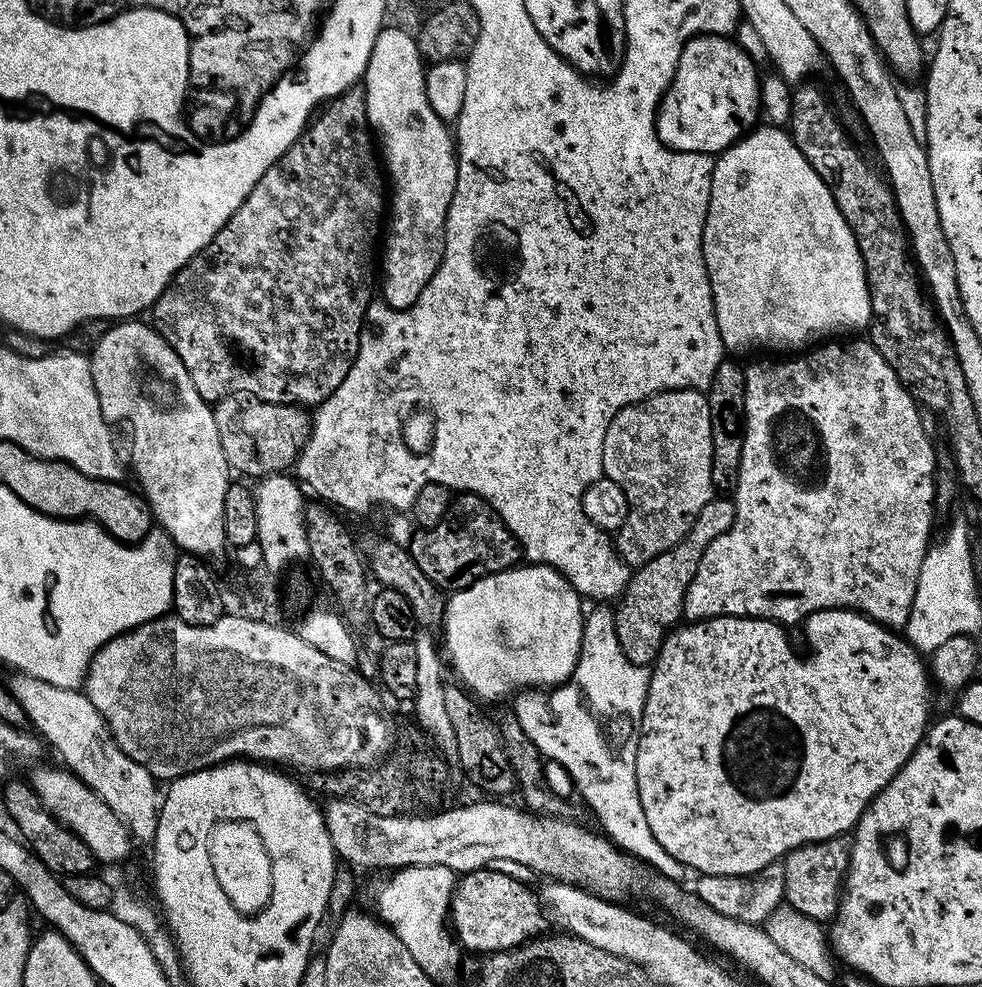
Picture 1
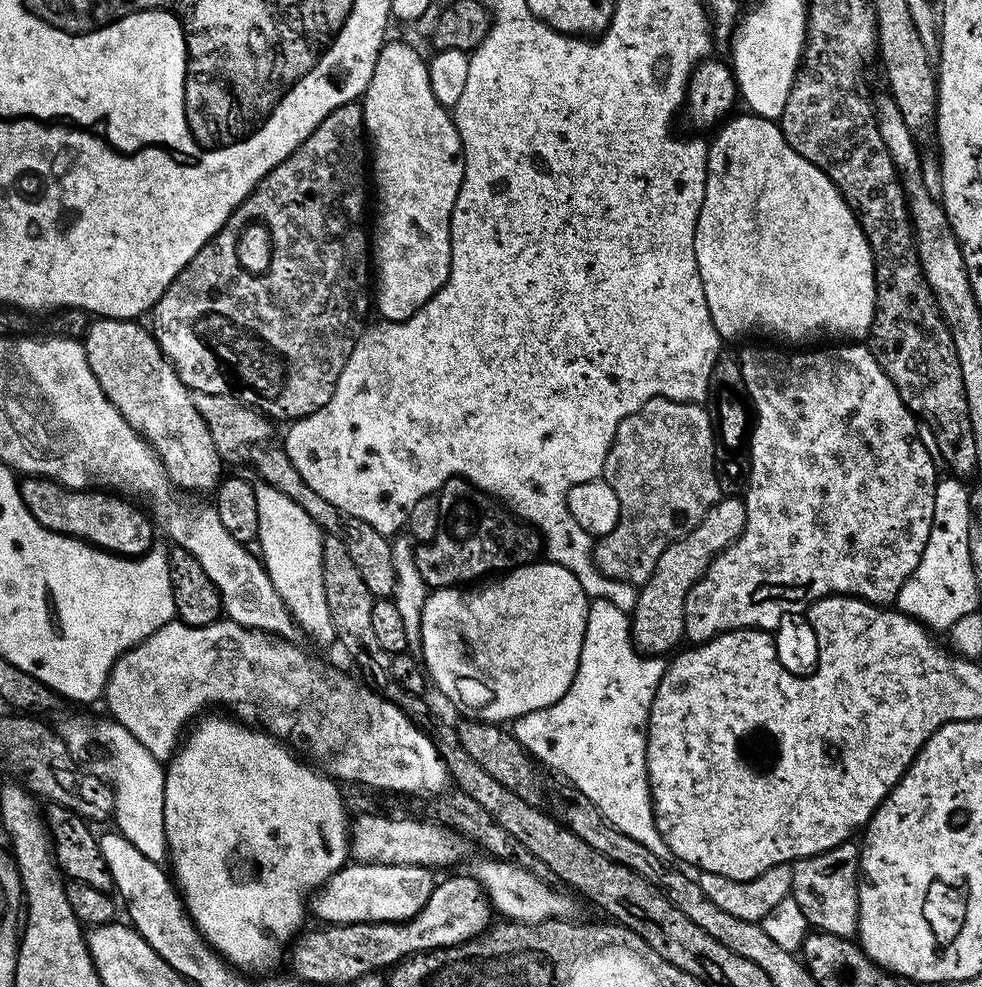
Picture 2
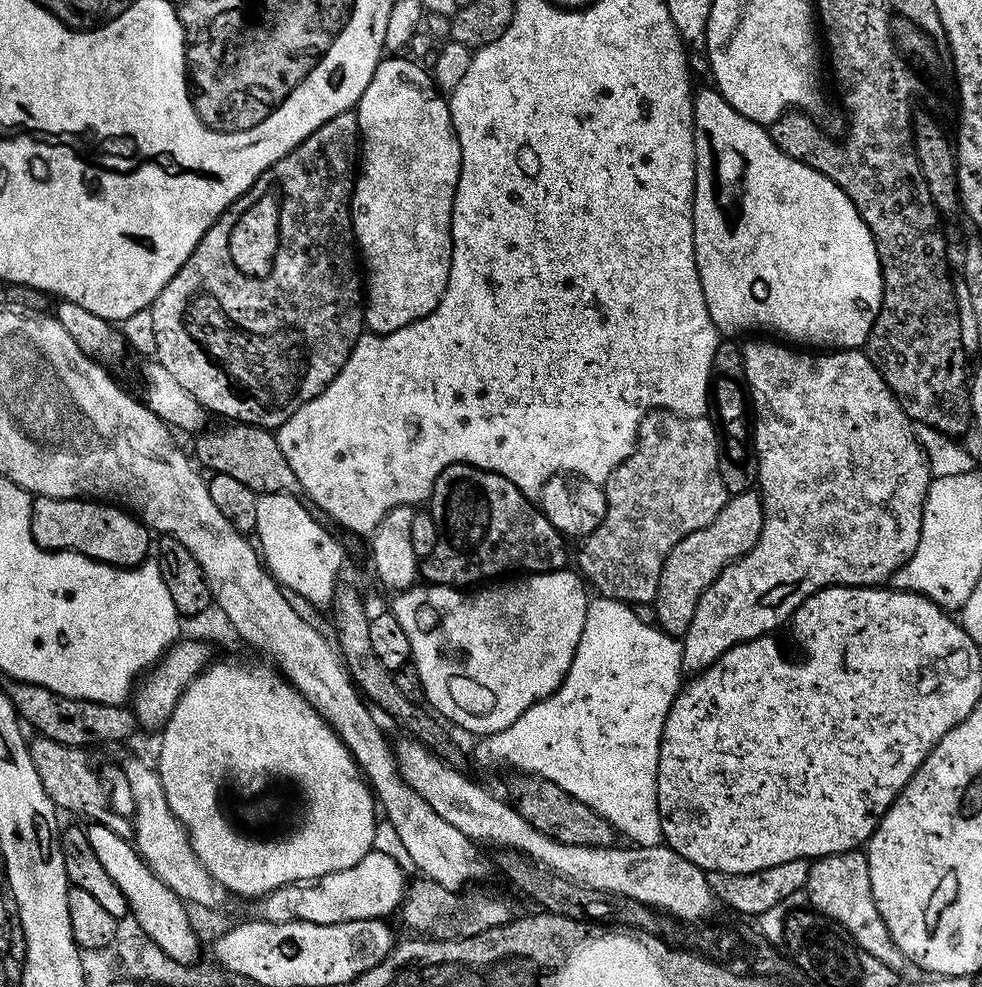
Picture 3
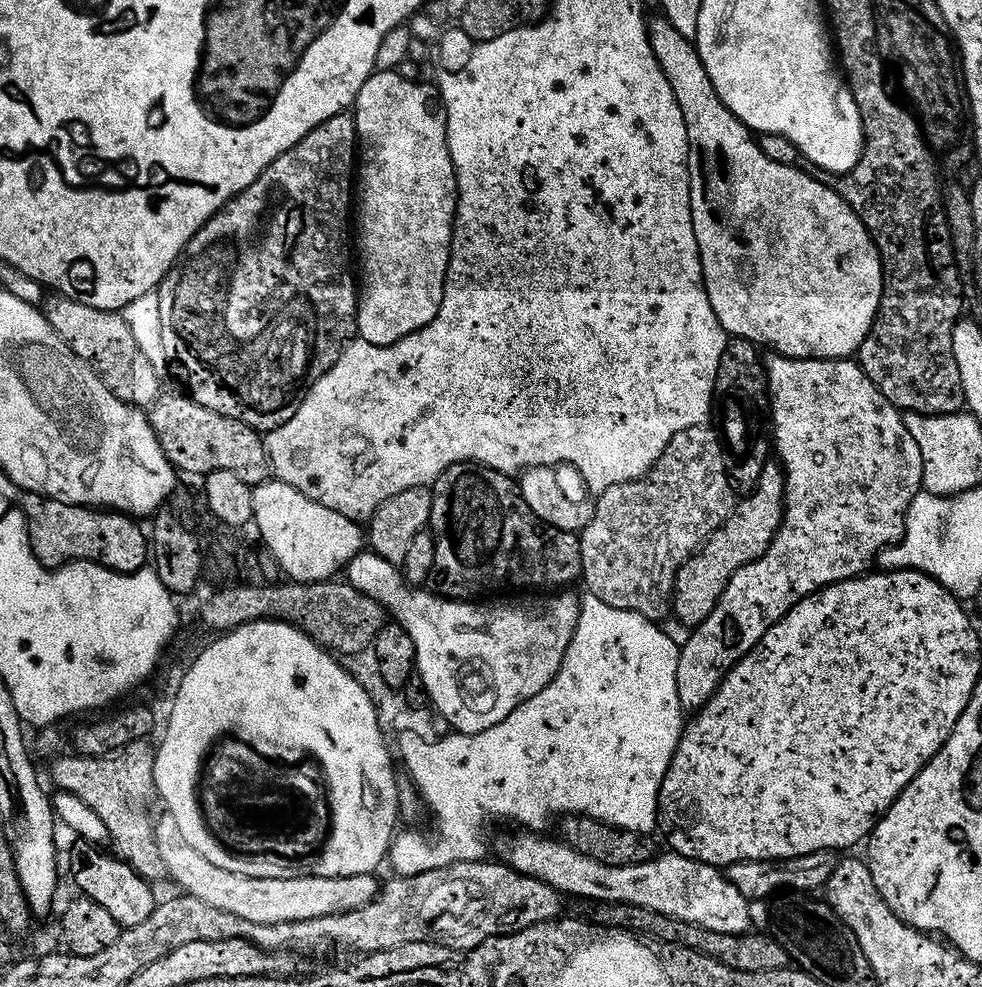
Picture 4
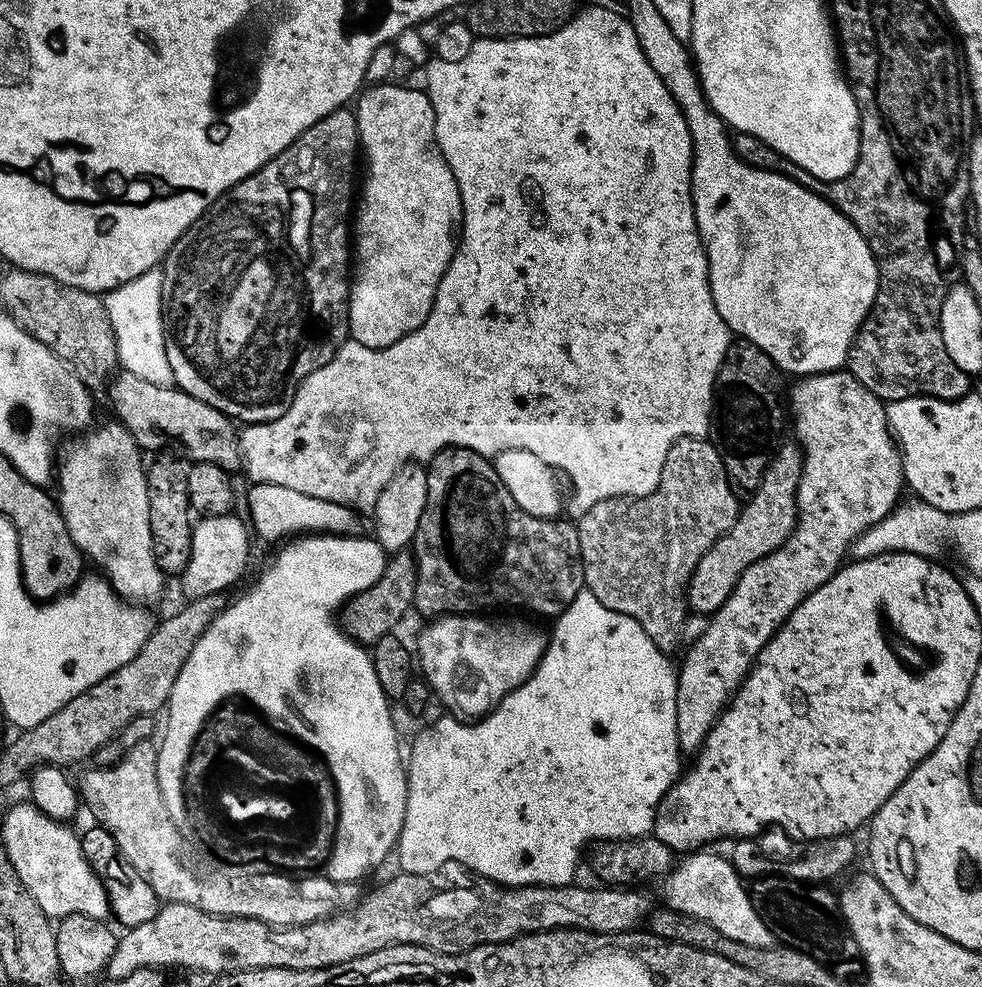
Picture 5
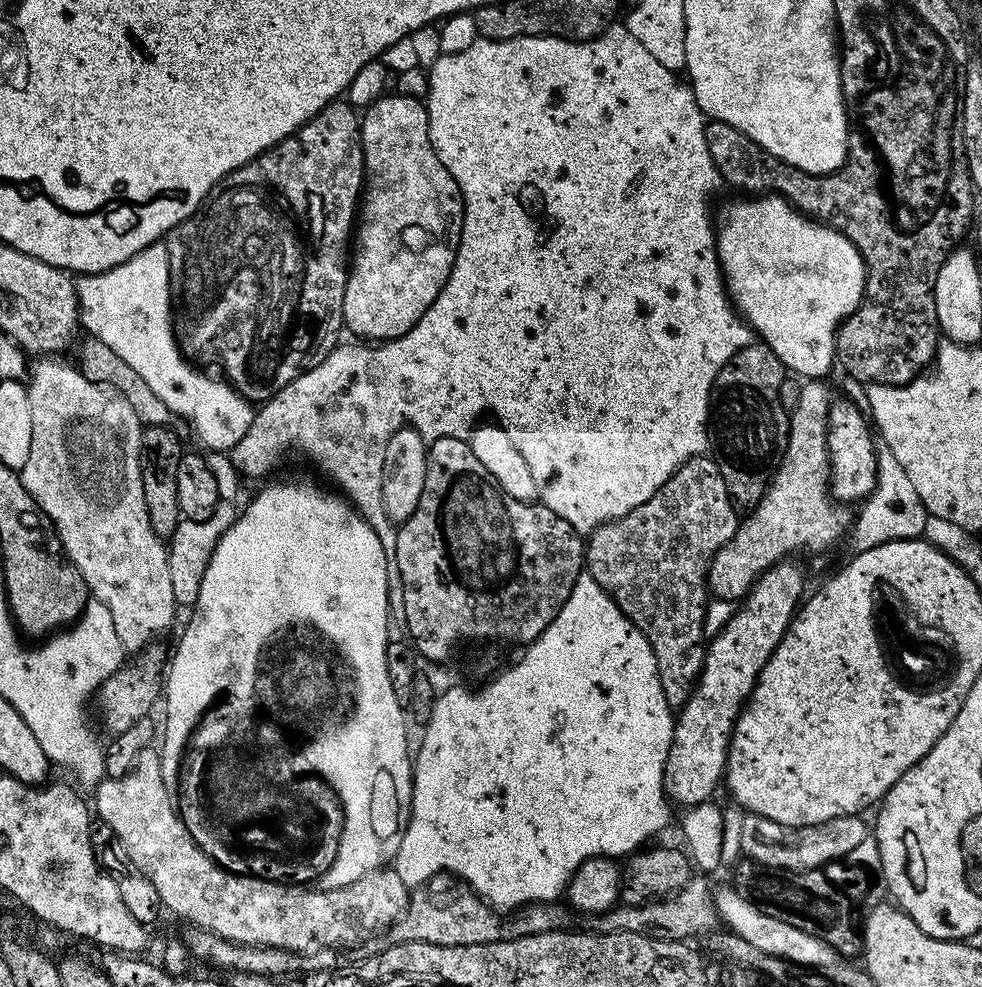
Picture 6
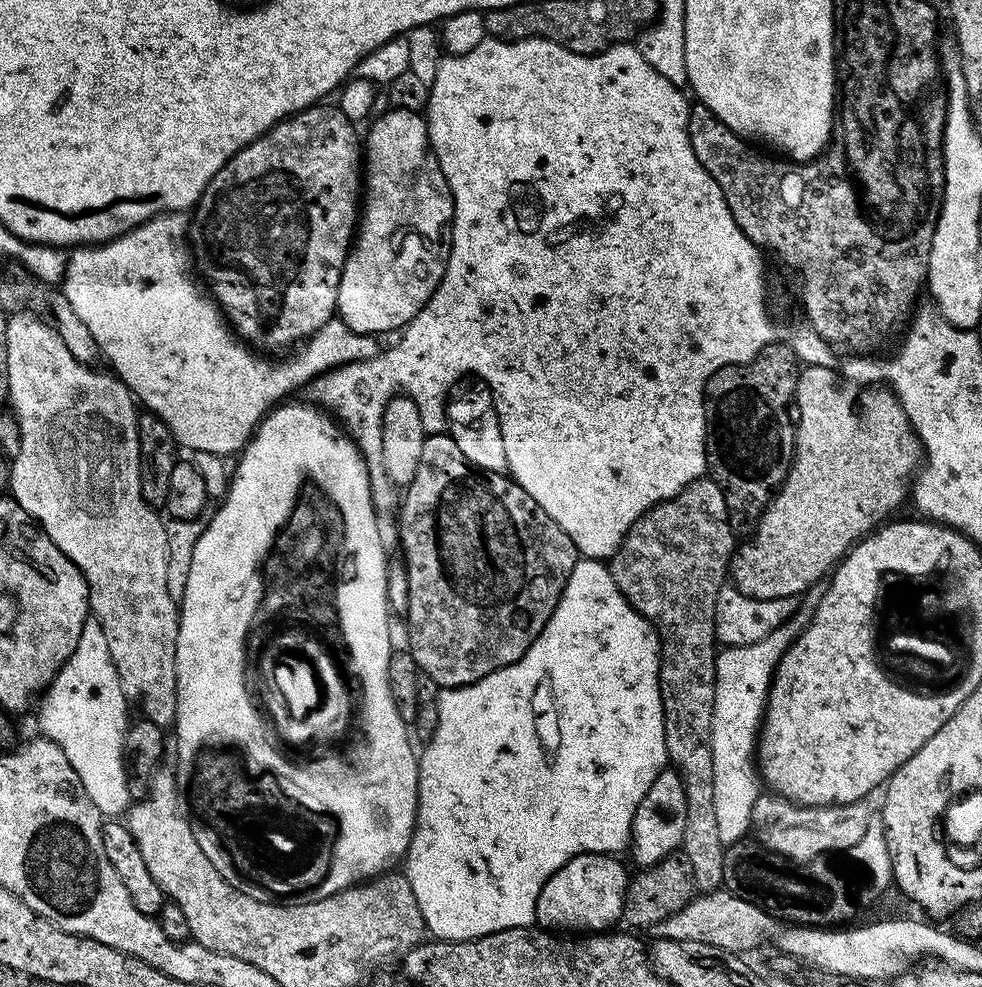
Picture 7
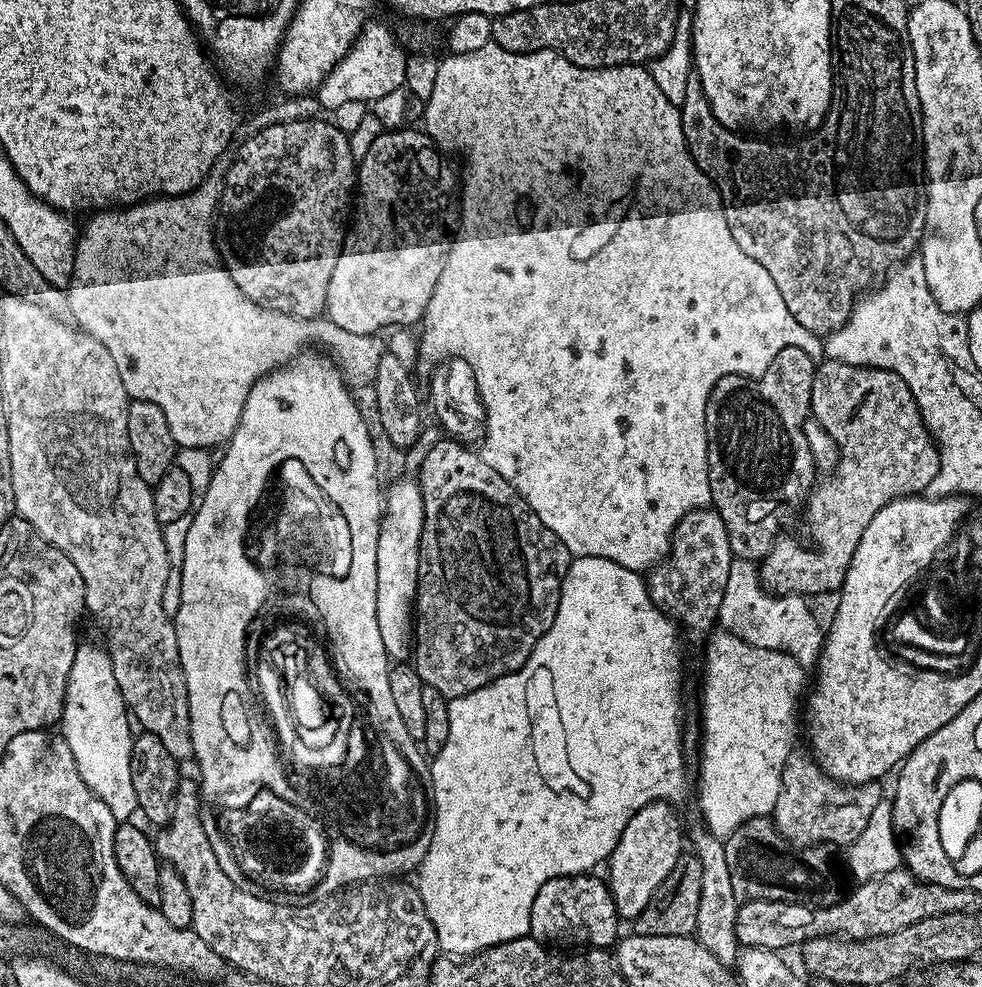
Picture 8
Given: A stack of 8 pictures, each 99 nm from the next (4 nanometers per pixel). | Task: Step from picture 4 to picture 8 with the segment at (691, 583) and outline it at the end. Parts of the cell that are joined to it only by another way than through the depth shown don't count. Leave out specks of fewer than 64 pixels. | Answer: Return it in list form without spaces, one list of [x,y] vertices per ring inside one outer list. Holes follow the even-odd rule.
[[[829,359],[817,363],[810,416],[828,431],[829,438],[840,451],[840,457],[836,460],[832,477],[829,480],[821,479],[813,487],[802,509],[802,521],[808,527],[812,548],[784,534],[774,542],[764,559],[759,561],[760,583],[777,596],[813,598],[823,592],[839,593],[846,578],[846,570],[852,565],[854,550],[858,550],[858,542],[862,542],[862,534],[866,534],[866,526],[870,526],[870,518],[874,518],[874,514],[878,514],[878,510],[882,510],[882,506],[886,506],[890,500],[927,493],[930,482],[934,482],[934,474],[938,474],[940,469],[940,452],[936,449],[936,442],[929,434],[928,427],[924,425],[915,398],[904,387],[902,378],[890,370],[856,368],[853,364]]]

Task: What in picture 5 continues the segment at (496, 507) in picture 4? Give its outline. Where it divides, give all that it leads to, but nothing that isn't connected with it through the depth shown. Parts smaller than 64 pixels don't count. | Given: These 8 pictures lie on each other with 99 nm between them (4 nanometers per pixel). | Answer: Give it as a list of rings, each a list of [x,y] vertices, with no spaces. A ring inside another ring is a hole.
[[[443,448],[437,452],[433,460],[427,461],[428,493],[426,494],[426,510],[422,510],[422,522],[418,522],[418,530],[410,548],[416,557],[416,585],[414,586],[414,608],[426,618],[439,618],[457,614],[484,614],[487,608],[525,608],[536,616],[555,618],[565,612],[574,602],[579,592],[585,591],[584,567],[582,566],[582,546],[578,538],[576,524],[567,524],[564,518],[534,518],[534,514],[526,514],[518,502],[510,495],[510,490],[502,486],[502,478],[498,478],[496,465],[489,457],[469,448]]]

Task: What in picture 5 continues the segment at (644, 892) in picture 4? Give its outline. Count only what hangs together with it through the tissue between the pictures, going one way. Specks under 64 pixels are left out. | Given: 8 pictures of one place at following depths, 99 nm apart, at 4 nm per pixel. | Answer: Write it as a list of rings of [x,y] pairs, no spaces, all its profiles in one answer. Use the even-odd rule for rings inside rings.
[[[696,850],[685,855],[681,859],[684,861],[681,864],[679,861],[663,877],[663,903],[675,912],[690,914],[694,918],[702,918],[702,922],[710,922],[710,926],[714,926],[718,934],[726,934],[726,938],[734,938],[734,942],[742,942],[746,946],[773,947],[773,934],[766,926],[764,917],[758,914],[758,910],[754,910],[749,889],[740,873],[727,855],[719,856],[712,851],[716,850]]]

